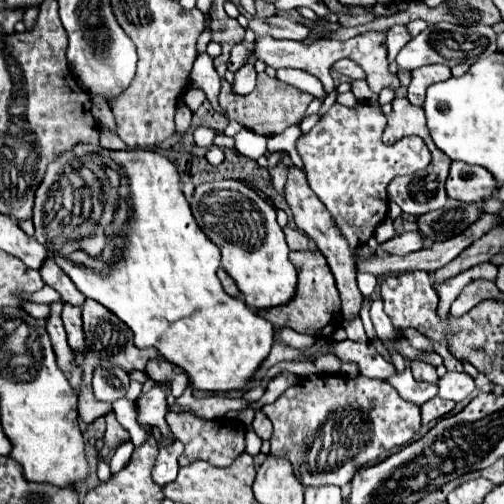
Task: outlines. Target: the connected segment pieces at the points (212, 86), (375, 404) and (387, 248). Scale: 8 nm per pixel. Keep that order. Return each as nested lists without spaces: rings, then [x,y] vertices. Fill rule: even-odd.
[[[199,53],[197,59],[195,59],[195,65],[193,65],[193,71],[191,71],[191,81],[201,89],[205,91],[207,99],[211,102],[211,105],[217,113],[223,114],[223,110],[219,107],[218,94],[221,88],[221,80],[215,67],[213,67],[213,59],[207,55],[207,53]]]
[[[309,375],[303,377],[297,385],[289,387],[275,403],[265,405],[263,413],[273,423],[271,435],[271,453],[287,455],[293,463],[295,475],[307,485],[347,485],[355,471],[371,465],[381,459],[381,453],[407,445],[415,439],[421,429],[421,409],[415,403],[407,403],[395,387],[383,379],[369,379],[365,375],[345,377],[345,375]]]
[[[403,233],[403,235],[395,235],[393,239],[385,241],[379,245],[381,251],[389,253],[389,255],[407,255],[413,251],[419,251],[423,247],[423,239],[419,233]]]

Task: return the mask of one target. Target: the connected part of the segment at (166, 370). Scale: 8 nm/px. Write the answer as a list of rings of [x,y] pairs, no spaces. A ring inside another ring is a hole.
[[[155,359],[155,361],[149,361],[145,373],[153,379],[153,381],[167,381],[173,377],[173,365],[167,363],[165,359]]]

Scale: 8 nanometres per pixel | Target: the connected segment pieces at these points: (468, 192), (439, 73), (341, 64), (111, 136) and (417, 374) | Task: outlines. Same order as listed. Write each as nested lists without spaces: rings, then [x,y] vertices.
[[[453,161],[445,183],[447,195],[457,201],[483,201],[493,195],[497,187],[495,177],[479,165]]]
[[[423,65],[419,69],[415,69],[411,73],[411,85],[409,85],[409,93],[407,99],[413,105],[421,105],[425,99],[425,91],[429,85],[439,83],[439,81],[447,81],[451,77],[451,69],[447,65]]]
[[[341,59],[341,61],[337,61],[337,63],[333,65],[333,71],[341,73],[341,75],[347,75],[347,77],[351,77],[351,79],[363,79],[363,77],[365,77],[365,75],[363,75],[363,69],[361,69],[355,61],[351,61],[351,59]]]
[[[101,129],[101,147],[105,149],[127,149],[127,145],[117,137],[115,131]]]
[[[413,361],[411,363],[411,371],[413,371],[413,377],[417,381],[429,381],[429,383],[437,383],[437,371],[431,363],[425,363],[425,361]]]

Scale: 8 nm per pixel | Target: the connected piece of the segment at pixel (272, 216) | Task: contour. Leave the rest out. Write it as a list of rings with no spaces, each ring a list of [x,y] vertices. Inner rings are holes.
[[[235,179],[211,181],[195,187],[189,199],[201,231],[221,249],[221,267],[237,283],[251,309],[285,305],[297,285],[297,271],[289,261],[289,247],[277,223],[277,211],[257,191]]]

